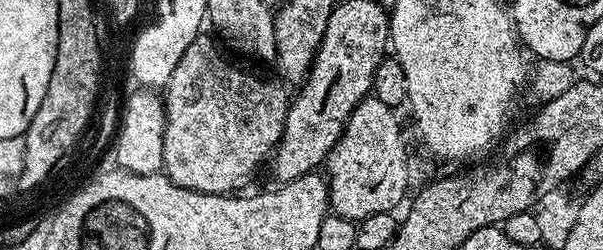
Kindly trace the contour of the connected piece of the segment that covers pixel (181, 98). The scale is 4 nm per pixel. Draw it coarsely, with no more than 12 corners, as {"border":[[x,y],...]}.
{"border":[[198,35],[166,83],[162,167],[234,194],[288,95]]}

